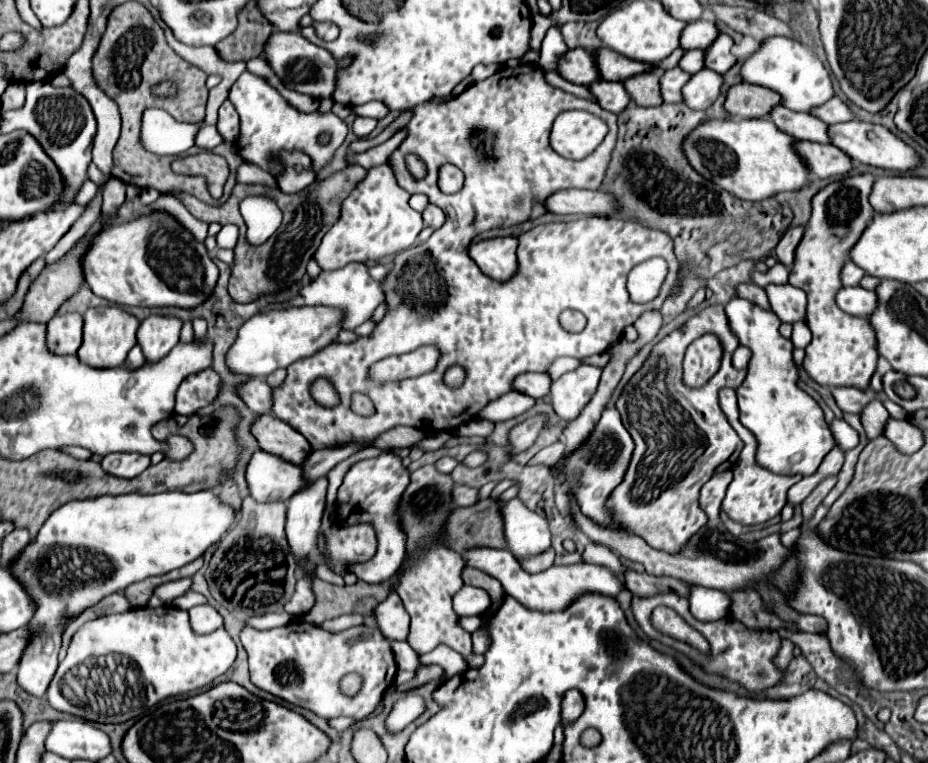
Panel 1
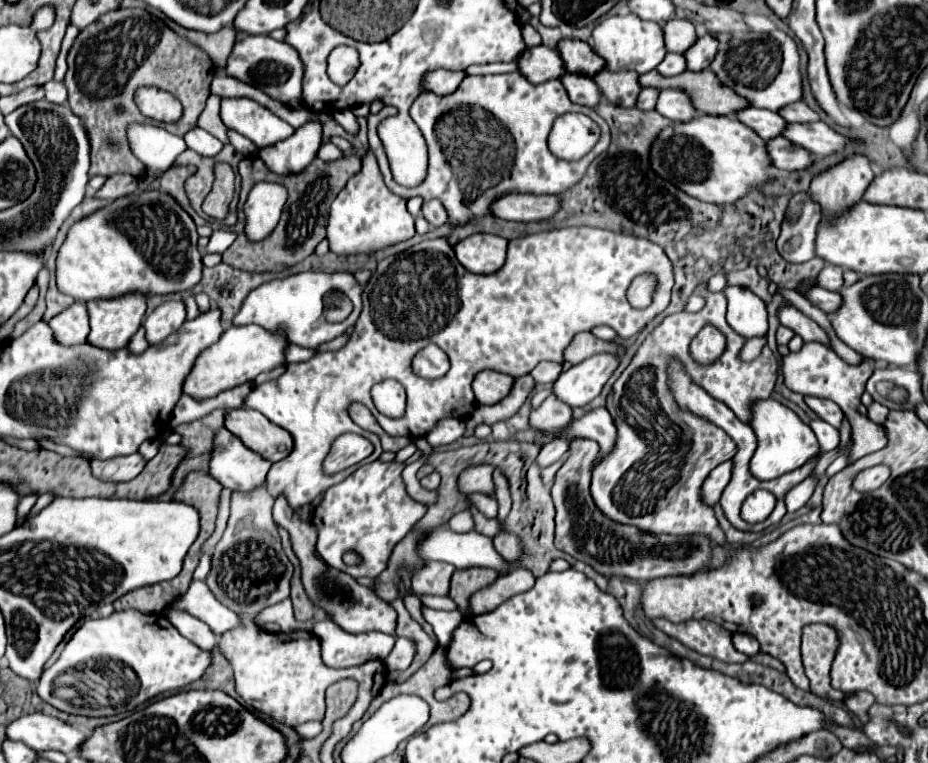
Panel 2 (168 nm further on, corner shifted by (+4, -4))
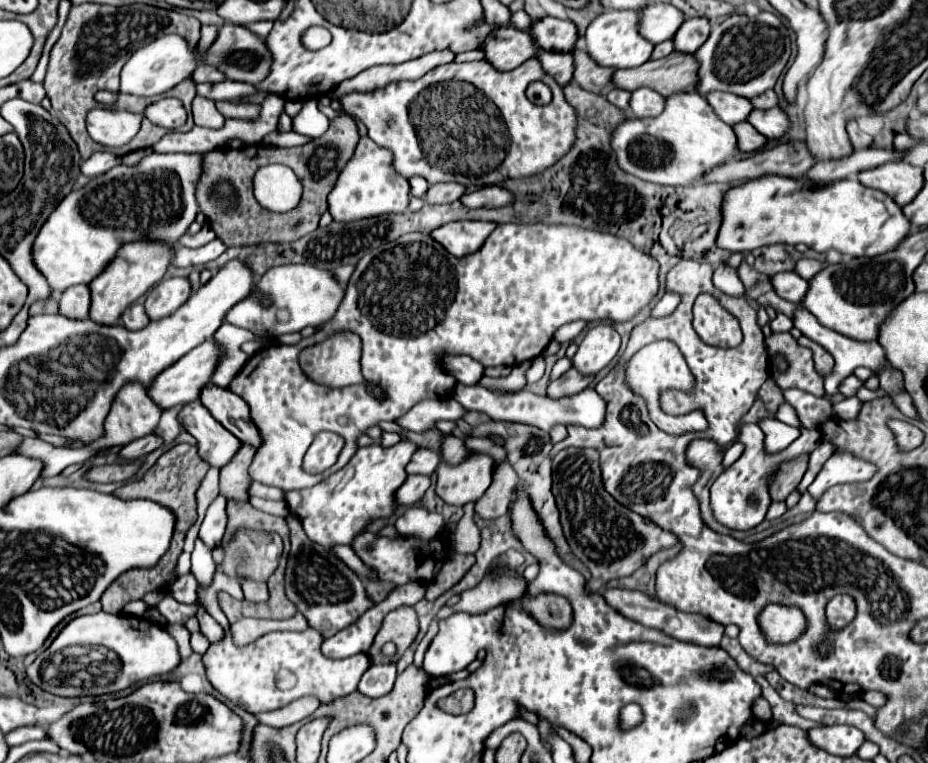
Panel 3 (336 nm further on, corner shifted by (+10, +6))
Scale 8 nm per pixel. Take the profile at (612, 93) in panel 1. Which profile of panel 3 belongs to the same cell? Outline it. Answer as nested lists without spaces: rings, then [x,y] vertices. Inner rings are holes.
[[[540,52],[538,60],[546,74],[550,74],[560,86],[566,86],[572,80],[574,60],[570,52]]]

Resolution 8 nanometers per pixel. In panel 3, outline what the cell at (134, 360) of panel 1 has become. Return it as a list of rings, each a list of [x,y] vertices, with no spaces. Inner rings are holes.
[[[138,302],[132,304],[132,306],[122,314],[122,324],[124,324],[126,328],[130,328],[130,330],[144,328],[148,322],[150,322],[150,318],[148,318],[144,306],[138,304]]]

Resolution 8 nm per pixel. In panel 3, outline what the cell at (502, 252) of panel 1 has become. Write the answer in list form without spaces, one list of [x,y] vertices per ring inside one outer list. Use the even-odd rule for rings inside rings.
[[[448,222],[440,228],[436,228],[430,236],[440,242],[450,254],[454,256],[466,256],[476,250],[480,250],[482,242],[490,236],[490,232],[496,228],[496,224],[480,224],[480,222]]]

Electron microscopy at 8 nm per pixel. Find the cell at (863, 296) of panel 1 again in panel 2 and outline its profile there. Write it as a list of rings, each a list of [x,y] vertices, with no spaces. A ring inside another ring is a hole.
[[[820,286],[810,288],[810,292],[806,294],[806,298],[808,298],[814,306],[818,306],[820,310],[824,310],[826,314],[838,312],[838,308],[842,306],[840,292],[830,292],[830,290],[824,290],[824,288],[820,288]]]

